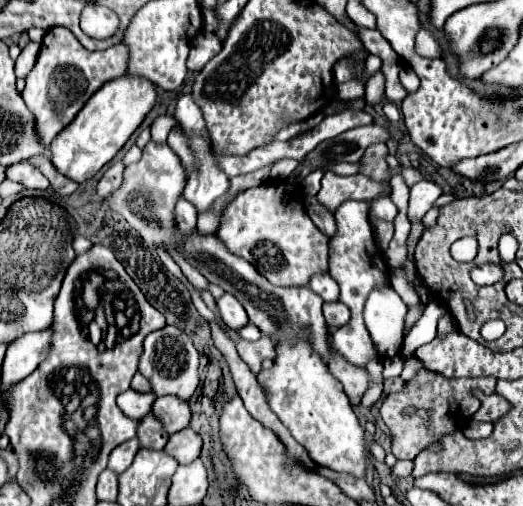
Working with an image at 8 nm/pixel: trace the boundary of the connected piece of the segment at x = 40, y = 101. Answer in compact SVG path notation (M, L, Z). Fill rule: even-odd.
M51 28L37 56L33 70L27 74L27 86L23 90L23 100L29 110L35 114L37 130L49 150L53 138L77 116L77 112L85 106L85 102L109 80L123 76L127 66L127 48L123 44L111 46L103 52L89 52L81 46L81 42L67 28Z

